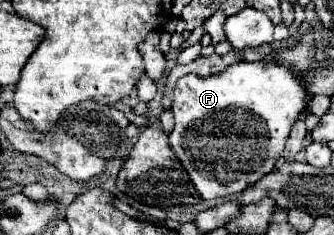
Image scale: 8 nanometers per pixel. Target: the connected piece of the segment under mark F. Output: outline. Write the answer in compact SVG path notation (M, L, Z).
M313 27L289 49L273 51L271 61L239 61L211 77L185 75L177 81L173 95L175 129L169 135L169 143L173 145L179 161L183 161L193 185L199 189L203 199L209 201L243 193L249 185L275 169L275 161L285 149L293 123L309 109L311 93L307 91L305 81L317 69L317 51Z

